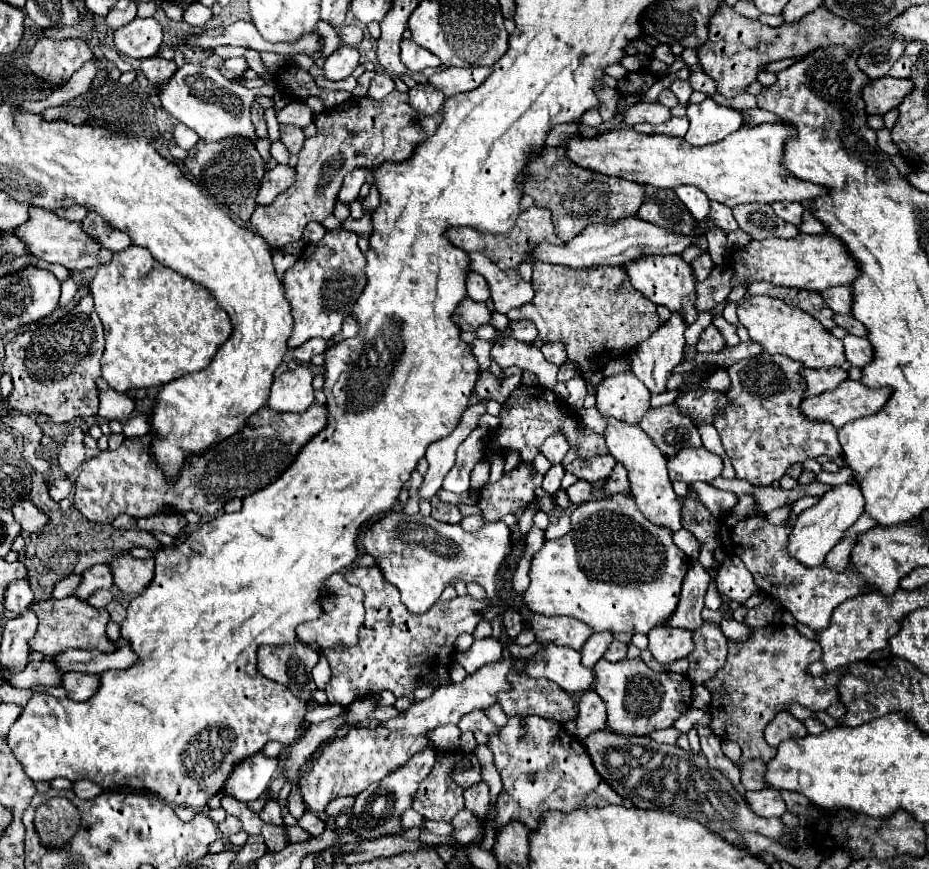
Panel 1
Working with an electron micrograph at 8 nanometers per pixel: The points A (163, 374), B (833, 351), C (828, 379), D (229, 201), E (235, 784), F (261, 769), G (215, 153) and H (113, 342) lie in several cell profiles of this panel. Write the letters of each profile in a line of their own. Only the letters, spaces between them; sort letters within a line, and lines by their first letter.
A H
B
C
D G
E F

